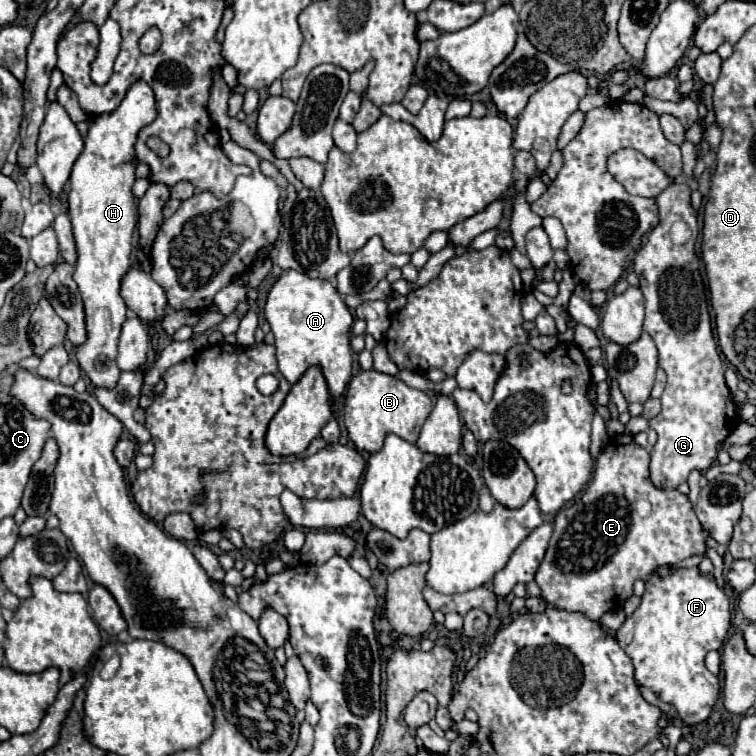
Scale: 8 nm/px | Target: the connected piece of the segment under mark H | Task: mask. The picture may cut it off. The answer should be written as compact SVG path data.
M134 81L122 103L104 115L90 117L84 151L76 159L70 175L70 221L78 249L74 281L86 305L88 341L76 349L80 367L88 373L94 387L114 387L120 375L116 367L116 347L122 323L126 321L126 303L120 297L120 281L130 269L132 233L136 227L136 207L132 185L136 181L136 141L144 125L156 119L156 99L146 81Z

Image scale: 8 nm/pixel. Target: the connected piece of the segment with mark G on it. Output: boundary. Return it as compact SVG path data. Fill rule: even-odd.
M672 183L664 193L656 197L660 207L660 227L654 227L648 235L648 241L638 249L634 257L634 271L640 277L640 291L644 293L646 319L644 331L650 333L658 347L658 365L666 373L666 387L662 393L662 411L650 419L650 429L658 433L658 441L650 453L650 477L660 489L676 489L680 483L688 479L688 475L698 469L706 471L712 467L716 459L716 447L722 443L738 425L738 409L732 399L732 393L724 379L724 363L718 357L718 345L712 335L712 323L706 303L706 289L700 277L700 263L694 251L694 243L698 237L698 219L696 211L690 203L690 187L686 183ZM676 221L684 221L690 229L690 237L686 243L672 241L672 225Z

